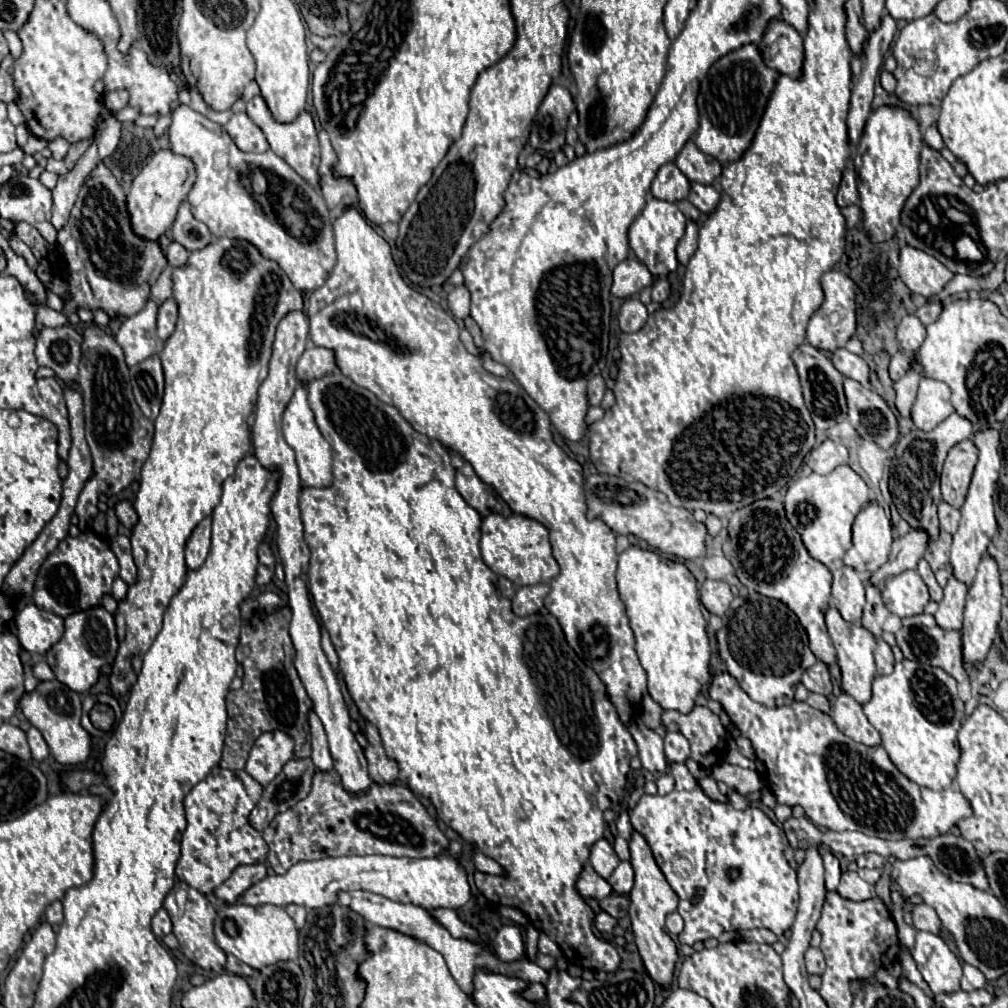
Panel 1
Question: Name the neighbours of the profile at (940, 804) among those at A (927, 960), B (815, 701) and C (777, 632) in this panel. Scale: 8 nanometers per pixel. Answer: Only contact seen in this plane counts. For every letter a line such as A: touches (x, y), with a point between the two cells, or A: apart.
A: apart
B: touches (815, 708)
C: touches (749, 695)

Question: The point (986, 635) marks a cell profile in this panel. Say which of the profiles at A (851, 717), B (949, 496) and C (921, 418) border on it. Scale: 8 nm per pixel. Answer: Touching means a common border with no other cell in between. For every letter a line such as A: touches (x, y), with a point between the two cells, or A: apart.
A: apart
B: apart
C: apart

